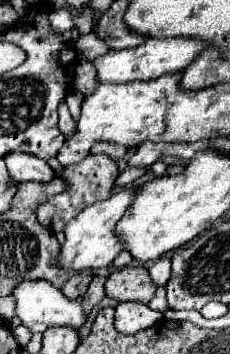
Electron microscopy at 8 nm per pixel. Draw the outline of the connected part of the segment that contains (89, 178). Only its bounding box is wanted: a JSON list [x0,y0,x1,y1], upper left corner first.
[36,155,118,233]

